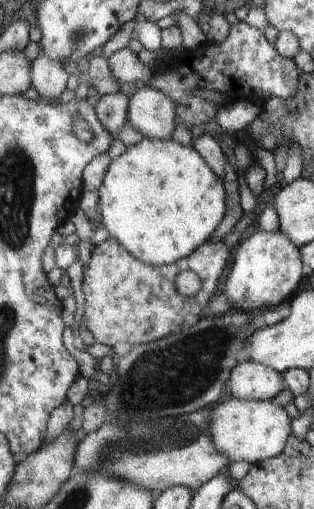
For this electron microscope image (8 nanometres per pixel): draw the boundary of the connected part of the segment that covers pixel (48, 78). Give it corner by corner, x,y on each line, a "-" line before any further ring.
39,54
33,61
32,88
39,98
58,102
66,90
69,74
70,70
62,62
58,62
58,59
54,60
48,54

